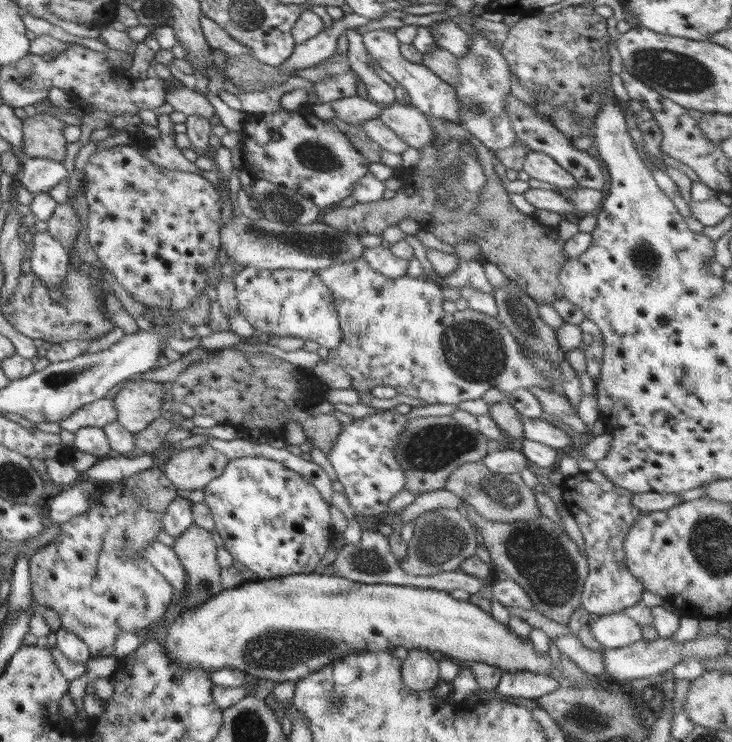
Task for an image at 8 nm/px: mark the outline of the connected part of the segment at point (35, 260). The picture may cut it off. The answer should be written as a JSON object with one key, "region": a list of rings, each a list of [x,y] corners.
{"region":[[[48,231],[36,232],[29,245],[28,259],[31,262],[31,274],[60,290],[62,281],[68,273],[69,254]]]}

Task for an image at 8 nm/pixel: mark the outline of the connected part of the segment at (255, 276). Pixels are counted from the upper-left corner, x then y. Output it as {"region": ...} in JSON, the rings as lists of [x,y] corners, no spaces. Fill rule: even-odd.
{"region":[[[244,266],[233,276],[239,312],[255,330],[317,342],[324,348],[338,348],[342,329],[335,300],[326,284],[313,270],[258,270]]]}

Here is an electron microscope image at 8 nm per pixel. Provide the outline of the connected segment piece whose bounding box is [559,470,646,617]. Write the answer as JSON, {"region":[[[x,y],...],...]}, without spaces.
{"region":[[[580,471],[577,476],[566,477],[559,485],[562,504],[574,517],[580,528],[587,553],[589,573],[582,587],[580,607],[588,610],[592,617],[622,612],[642,599],[646,588],[632,576],[624,560],[623,541],[634,519],[642,512],[632,506],[632,492],[610,483],[599,471]]]}

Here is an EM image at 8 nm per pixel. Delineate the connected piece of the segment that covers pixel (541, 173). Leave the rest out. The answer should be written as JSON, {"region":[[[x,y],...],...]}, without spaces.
{"region":[[[532,150],[525,158],[523,170],[530,175],[530,178],[549,182],[557,186],[558,189],[574,191],[579,188],[576,179],[556,160],[543,152]]]}

